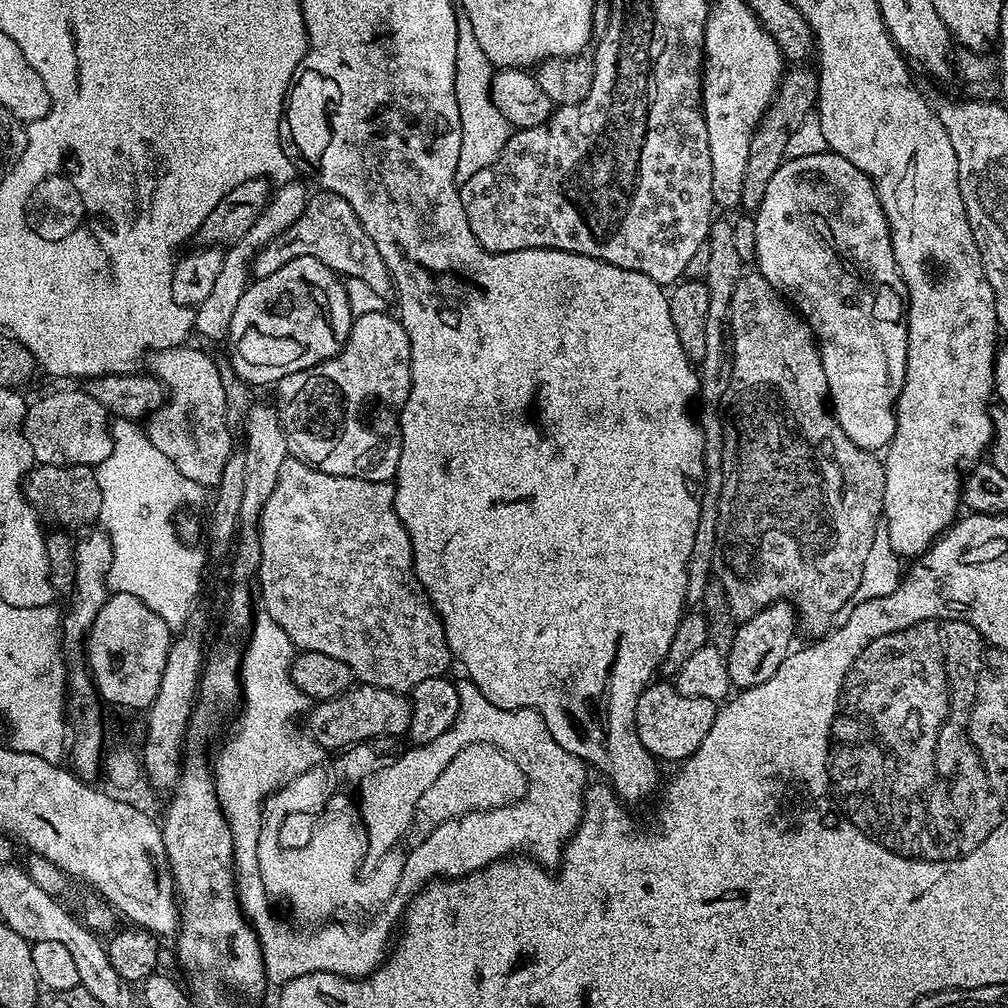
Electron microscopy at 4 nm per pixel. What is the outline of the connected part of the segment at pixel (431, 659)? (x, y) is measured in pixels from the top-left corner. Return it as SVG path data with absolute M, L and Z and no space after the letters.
M289 458L282 466L282 474L278 474L278 486L274 486L274 494L270 494L270 502L260 515L260 566L258 581L260 580L260 596L264 599L263 611L292 639L297 649L318 654L330 654L338 658L338 662L346 662L350 666L353 677L359 683L373 684L386 690L411 693L418 682L426 682L426 678L443 676L449 670L450 653L448 639L444 633L444 624L436 608L430 602L426 590L421 586L420 579L416 576L416 567L412 564L412 543L406 526L402 524L395 506L396 490L389 481L370 482L362 478L349 476L335 476L326 474L322 470L304 464L301 460Z

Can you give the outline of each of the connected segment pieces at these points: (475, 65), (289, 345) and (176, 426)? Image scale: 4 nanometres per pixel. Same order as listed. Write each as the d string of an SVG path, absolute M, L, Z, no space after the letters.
M462 14L457 15L456 25L458 42L454 54L454 94L458 98L458 114L462 122L462 150L458 154L458 176L461 181L465 181L500 157L500 152L506 146L510 135L510 125L492 100L494 65L486 58L478 38L474 38L474 30L468 19Z
M303 256L294 258L294 262L286 262L282 270L274 270L274 274L261 280L253 279L249 283L248 289L238 302L238 310L234 310L226 345L228 344L229 350L232 351L230 359L241 380L253 386L272 386L283 376L334 358L348 341L353 319L350 302L346 298L344 280L337 273L331 272L325 264L318 262L318 258Z
M181 345L179 348L163 348L153 351L148 358L149 371L167 388L167 401L149 415L145 435L147 443L157 447L170 462L177 466L186 478L198 482L203 488L214 488L221 480L226 460L234 447L234 437L226 422L225 384L218 373L218 362L206 353Z

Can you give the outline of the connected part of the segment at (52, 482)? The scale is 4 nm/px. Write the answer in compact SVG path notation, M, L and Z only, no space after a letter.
M36 464L24 478L24 497L45 521L53 520L53 525L64 530L87 529L100 520L102 510L102 490L98 490L98 478L91 464Z

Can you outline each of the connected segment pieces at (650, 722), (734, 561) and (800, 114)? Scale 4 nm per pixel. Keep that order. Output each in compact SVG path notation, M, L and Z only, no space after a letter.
M653 682L643 688L636 707L636 729L642 746L657 761L676 760L683 762L702 746L702 738L710 734L710 726L714 726L714 718L718 711L717 701L710 698L690 698L676 689L675 683Z
M745 271L734 286L733 297L730 298L729 304L728 326L732 344L733 374L730 378L728 395L723 404L725 449L722 450L722 470L724 481L717 520L714 576L716 580L720 579L720 584L724 587L724 596L728 599L728 608L737 616L737 621L743 622L754 618L754 614L766 610L772 604L787 602L796 610L799 627L803 631L805 628L812 635L809 637L819 638L833 627L832 619L840 611L843 613L849 607L848 599L851 601L855 597L862 580L862 566L866 566L866 554L870 554L870 546L878 534L878 517L884 506L884 491L886 490L884 461L877 453L854 446L854 442L846 438L842 426L838 426L836 417L830 411L826 370L822 370L820 346L816 342L811 326L781 295L778 288L765 276L761 276L758 271Z
M792 66L780 77L780 88L772 104L764 112L760 124L756 128L754 138L750 142L750 162L746 162L746 179L742 182L742 198L739 207L745 213L755 213L766 194L766 186L770 186L770 178L774 178L774 170L778 170L786 159L787 142L794 134L802 120L814 112L816 99L820 93L820 77L808 66Z

